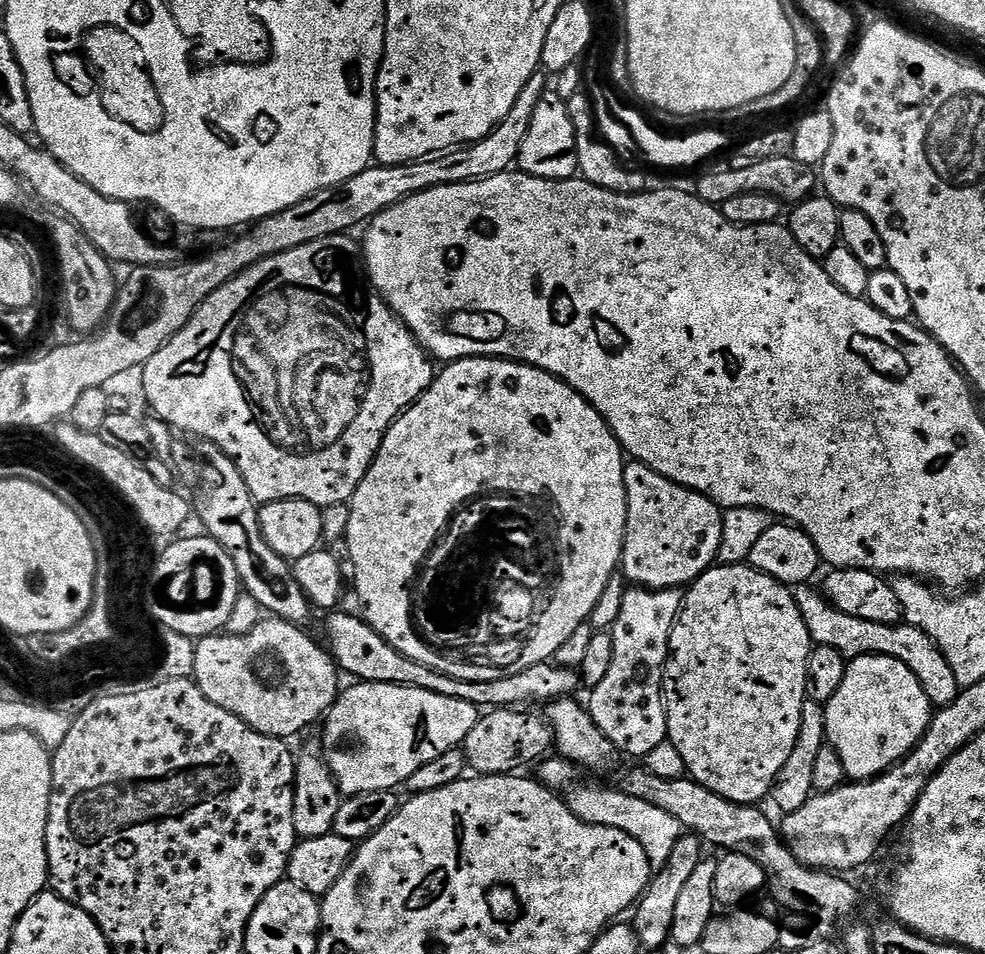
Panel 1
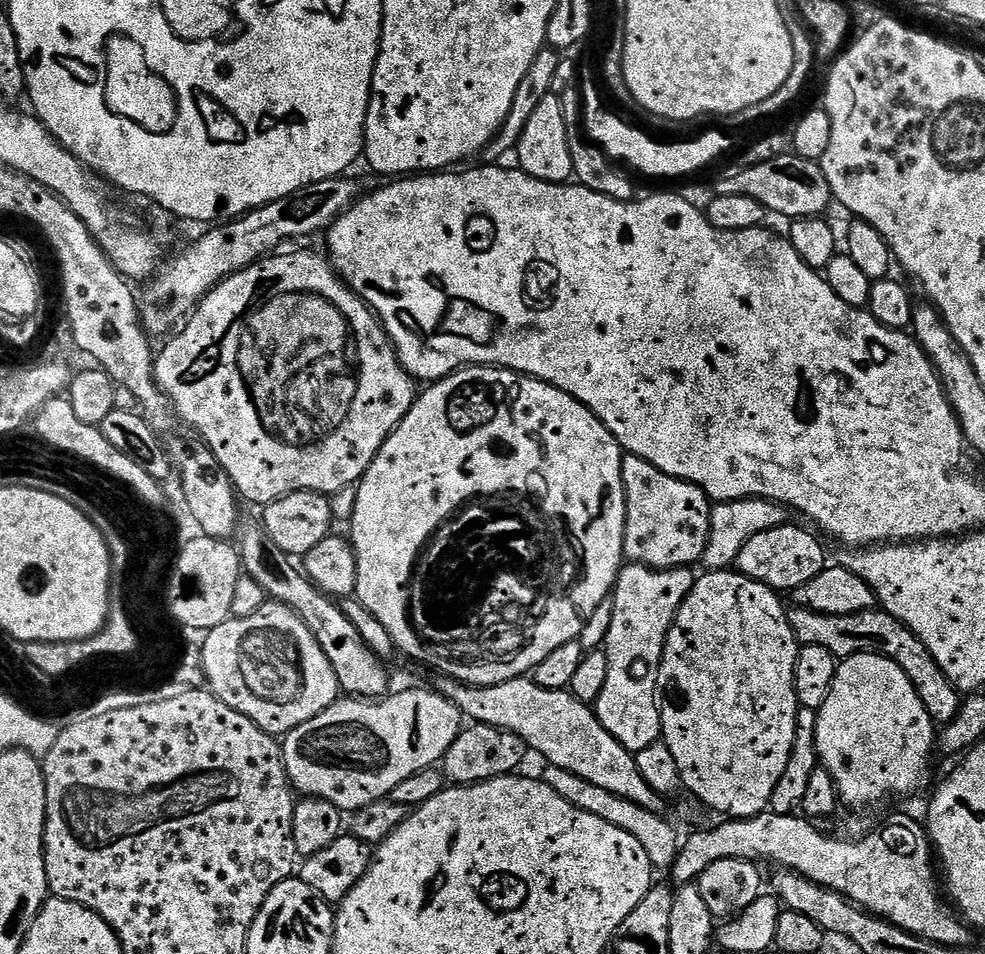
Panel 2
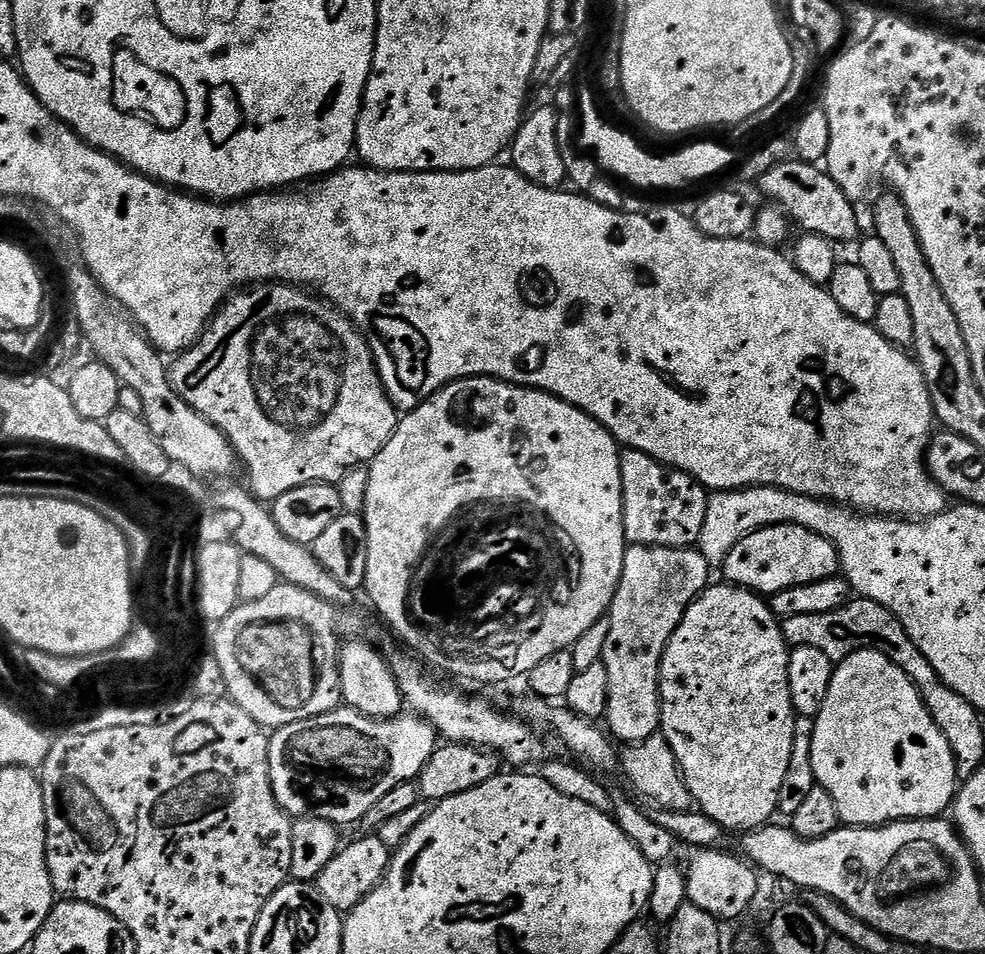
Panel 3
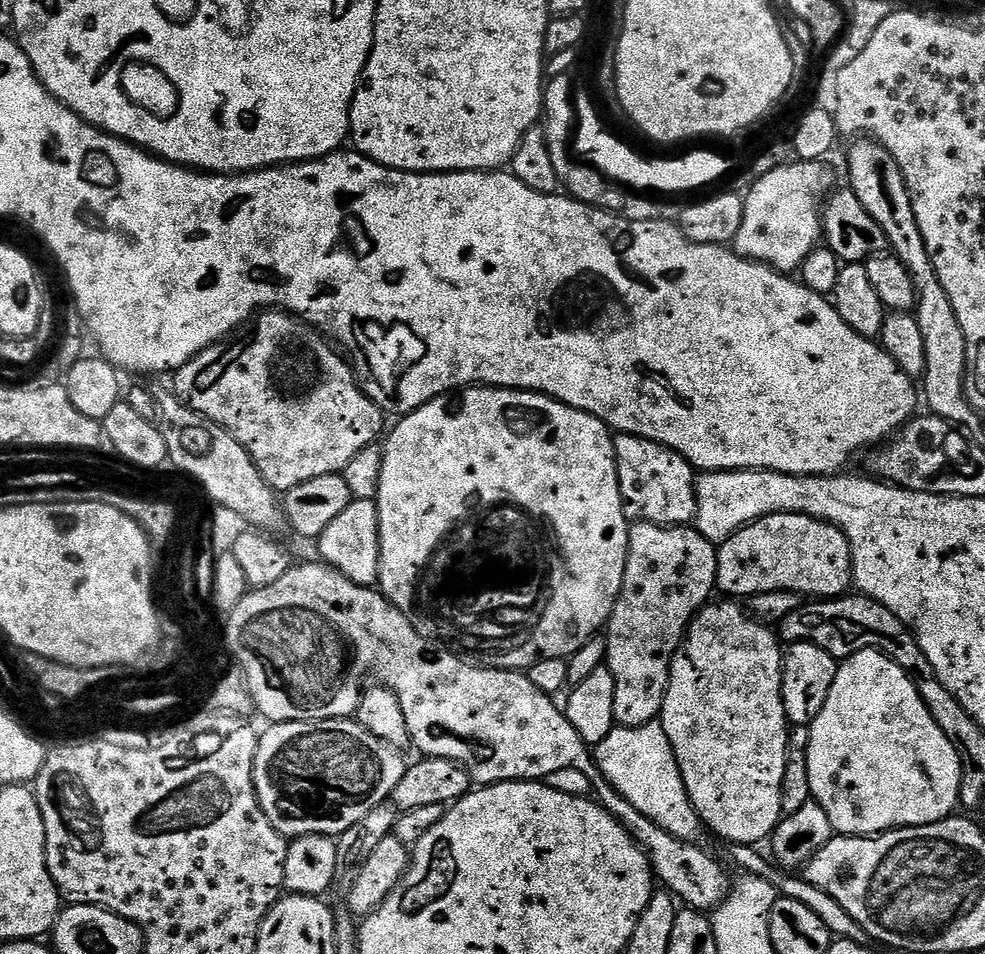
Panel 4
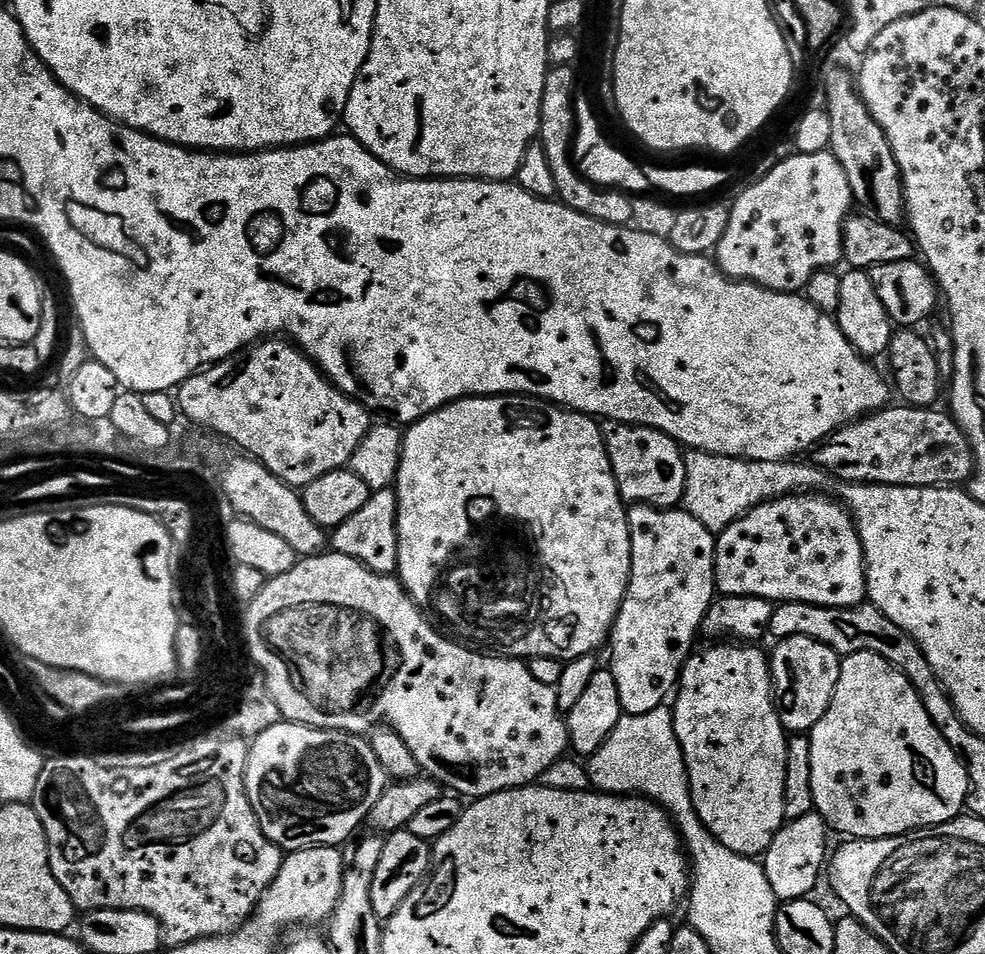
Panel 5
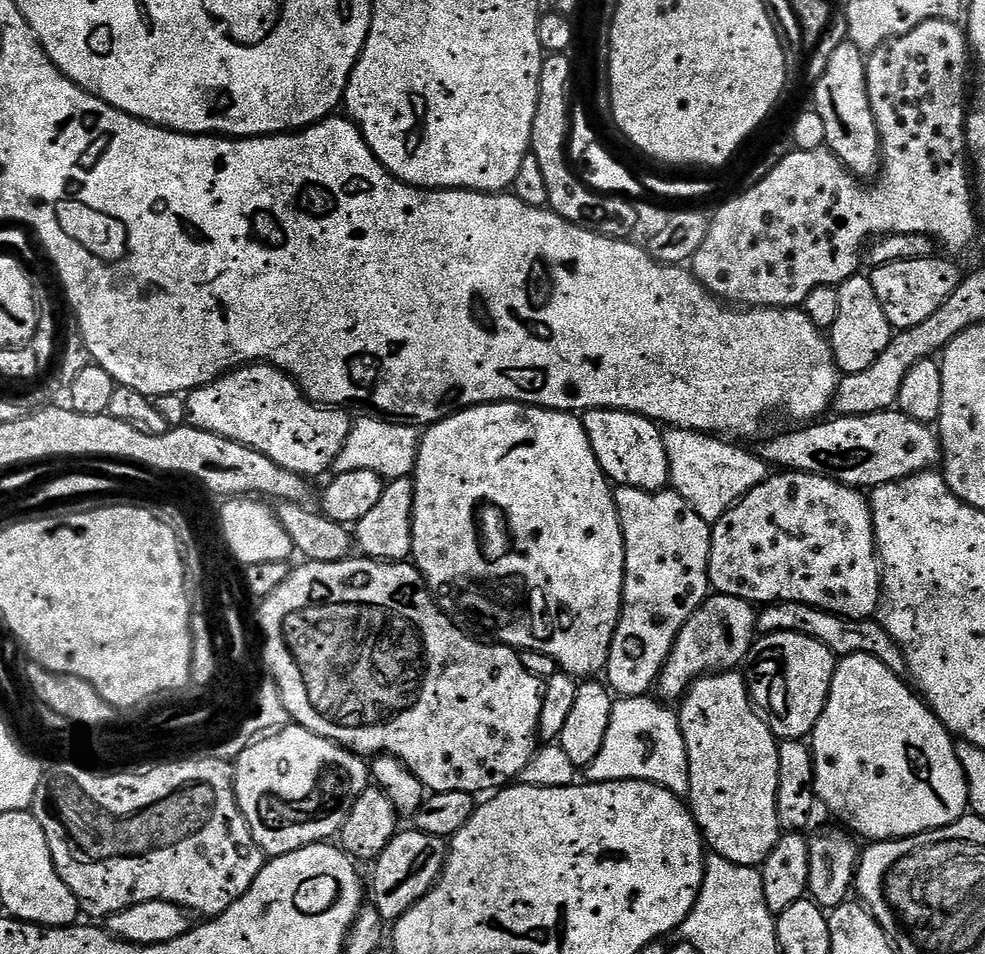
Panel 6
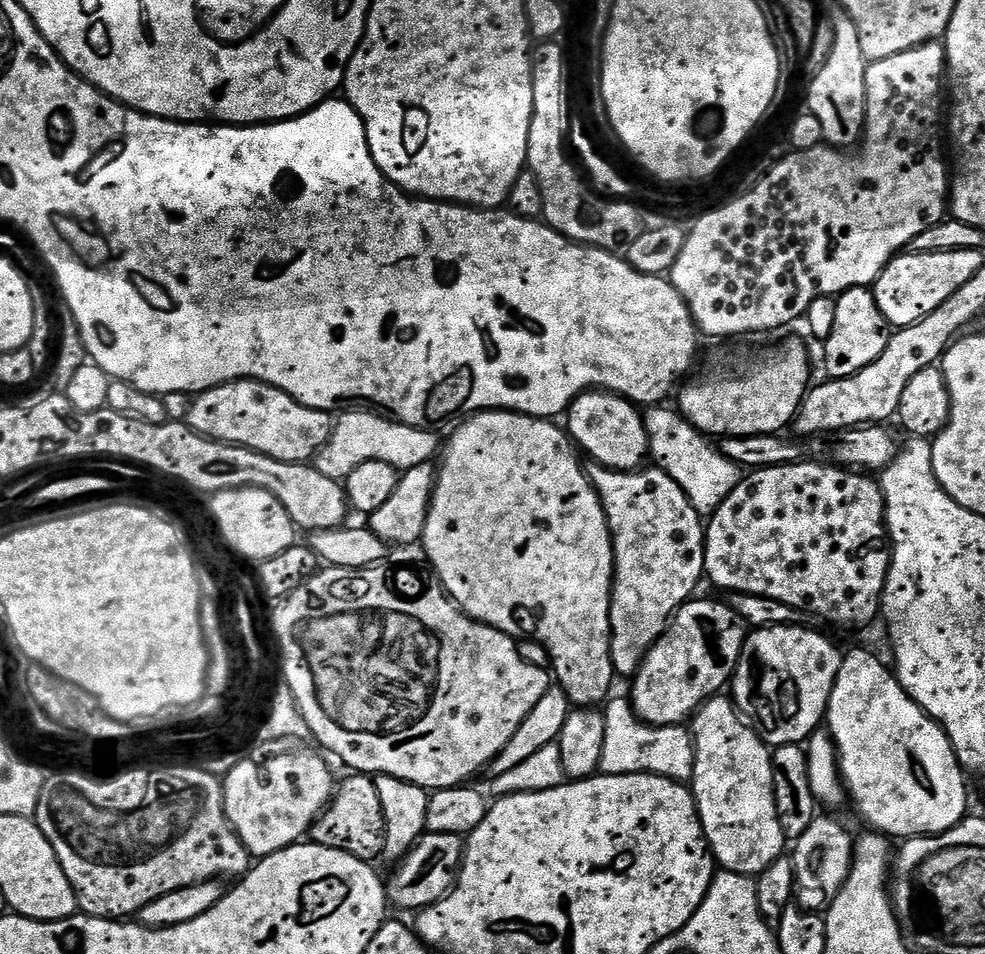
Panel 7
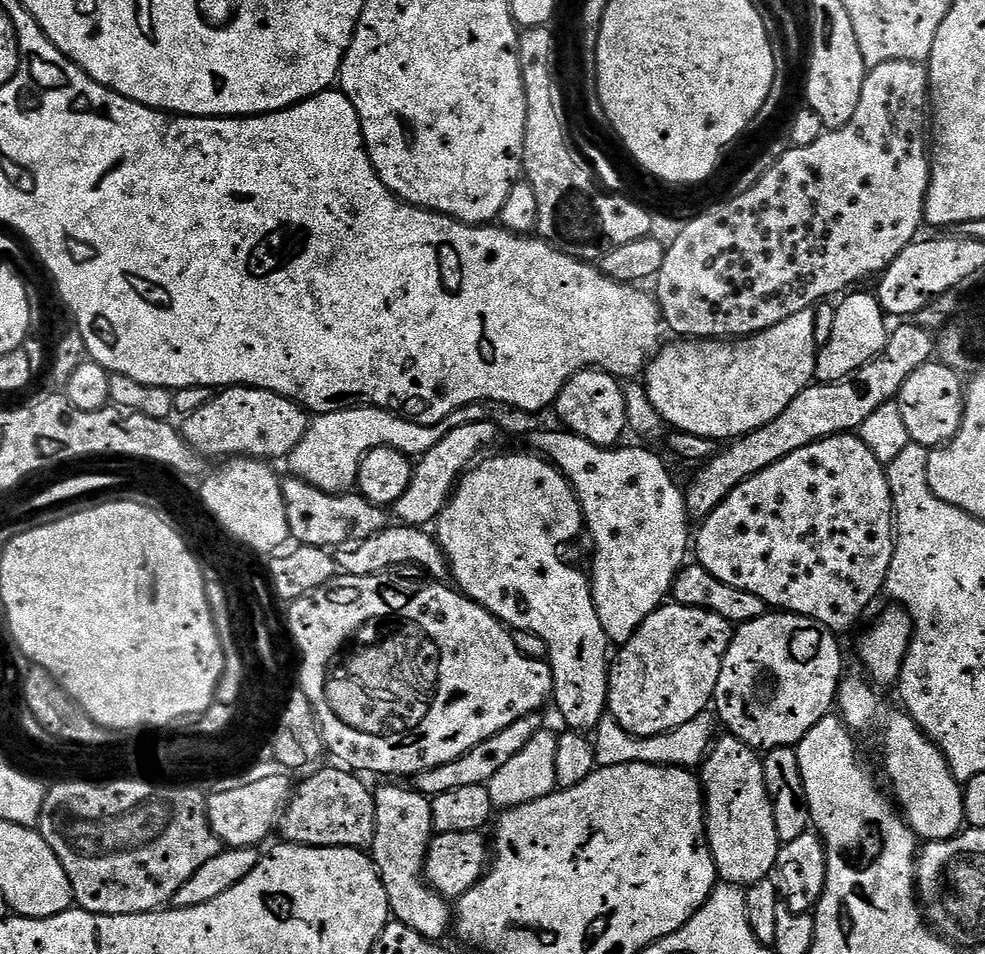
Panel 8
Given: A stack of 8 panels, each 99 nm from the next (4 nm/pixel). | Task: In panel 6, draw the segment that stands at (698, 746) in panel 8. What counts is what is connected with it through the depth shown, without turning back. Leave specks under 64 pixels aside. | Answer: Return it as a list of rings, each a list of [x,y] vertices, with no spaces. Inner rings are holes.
[[[651,695],[626,696],[613,703],[606,739],[602,741],[602,750],[598,750],[598,758],[586,769],[587,779],[593,784],[645,780],[661,784],[678,797],[687,797],[690,762],[680,717],[673,709],[672,712],[668,709],[671,707],[667,703],[652,699]]]

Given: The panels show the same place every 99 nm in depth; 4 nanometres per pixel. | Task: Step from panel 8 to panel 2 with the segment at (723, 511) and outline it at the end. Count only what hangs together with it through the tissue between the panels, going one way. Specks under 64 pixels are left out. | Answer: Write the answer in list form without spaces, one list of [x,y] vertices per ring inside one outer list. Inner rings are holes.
[[[789,522],[774,530],[754,534],[754,538],[750,538],[746,546],[742,546],[742,554],[738,554],[734,565],[735,571],[762,582],[767,588],[774,588],[781,594],[791,593],[792,589],[822,574],[826,566],[824,548],[820,545],[819,538],[815,536],[817,533],[812,532],[799,528],[795,522]]]

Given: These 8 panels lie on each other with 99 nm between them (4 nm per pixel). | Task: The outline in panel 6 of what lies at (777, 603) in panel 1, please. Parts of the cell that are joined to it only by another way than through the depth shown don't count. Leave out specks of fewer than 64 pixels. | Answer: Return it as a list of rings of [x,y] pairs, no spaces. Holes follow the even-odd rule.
[[[736,670],[705,674],[682,697],[678,715],[690,762],[686,800],[705,845],[715,855],[759,869],[782,835],[776,805],[780,744],[756,711],[749,681],[740,674]]]

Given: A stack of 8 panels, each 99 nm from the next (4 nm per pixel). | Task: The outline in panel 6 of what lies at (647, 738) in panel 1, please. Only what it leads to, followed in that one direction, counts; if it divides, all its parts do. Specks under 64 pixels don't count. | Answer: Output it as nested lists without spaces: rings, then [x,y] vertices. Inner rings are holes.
[[[617,487],[614,495],[624,535],[624,603],[620,605],[620,621],[612,635],[606,677],[617,697],[646,696],[657,687],[676,635],[710,595],[708,559],[712,530],[674,491],[647,492],[641,488]]]

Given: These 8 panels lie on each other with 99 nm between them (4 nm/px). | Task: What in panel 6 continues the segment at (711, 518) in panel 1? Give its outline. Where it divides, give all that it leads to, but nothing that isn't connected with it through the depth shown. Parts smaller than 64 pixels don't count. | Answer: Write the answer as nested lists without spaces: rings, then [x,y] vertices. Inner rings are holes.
[[[592,408],[583,413],[582,419],[594,458],[598,458],[598,466],[602,466],[613,485],[641,488],[647,492],[659,492],[669,487],[670,466],[666,458],[664,432],[657,421],[617,408]]]

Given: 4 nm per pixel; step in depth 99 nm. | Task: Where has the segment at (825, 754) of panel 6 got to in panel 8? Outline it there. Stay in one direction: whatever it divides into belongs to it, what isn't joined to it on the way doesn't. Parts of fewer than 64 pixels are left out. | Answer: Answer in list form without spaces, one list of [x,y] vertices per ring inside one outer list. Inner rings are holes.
[[[850,676],[841,679],[838,693],[838,715],[844,721],[845,728],[856,734],[868,732],[871,728],[881,732],[884,772],[892,783],[891,795],[905,824],[921,841],[951,840],[965,827],[966,817],[961,781],[950,770],[944,753],[907,712],[884,704],[883,698],[871,688],[873,685],[867,679],[864,681]]]

